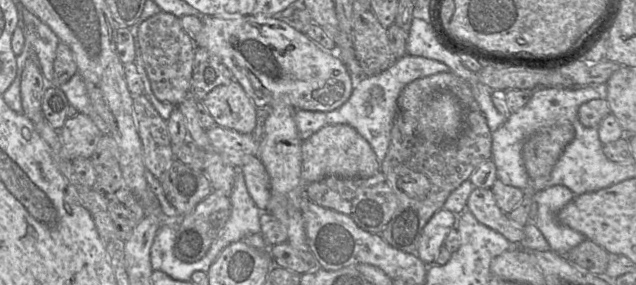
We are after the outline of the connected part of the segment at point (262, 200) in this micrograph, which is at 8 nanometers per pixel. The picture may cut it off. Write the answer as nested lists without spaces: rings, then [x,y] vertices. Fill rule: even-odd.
[[[258,156],[250,157],[242,167],[247,190],[261,211],[266,211],[270,199],[269,175]]]

